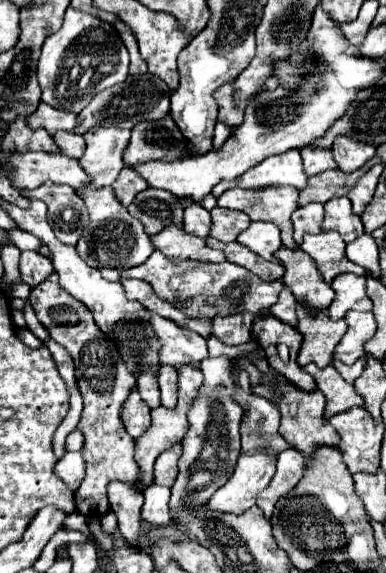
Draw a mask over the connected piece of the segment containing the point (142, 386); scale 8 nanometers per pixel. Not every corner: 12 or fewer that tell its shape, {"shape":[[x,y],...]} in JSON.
{"shape":[[151,365],[137,375],[141,399],[157,409],[159,383]]}

